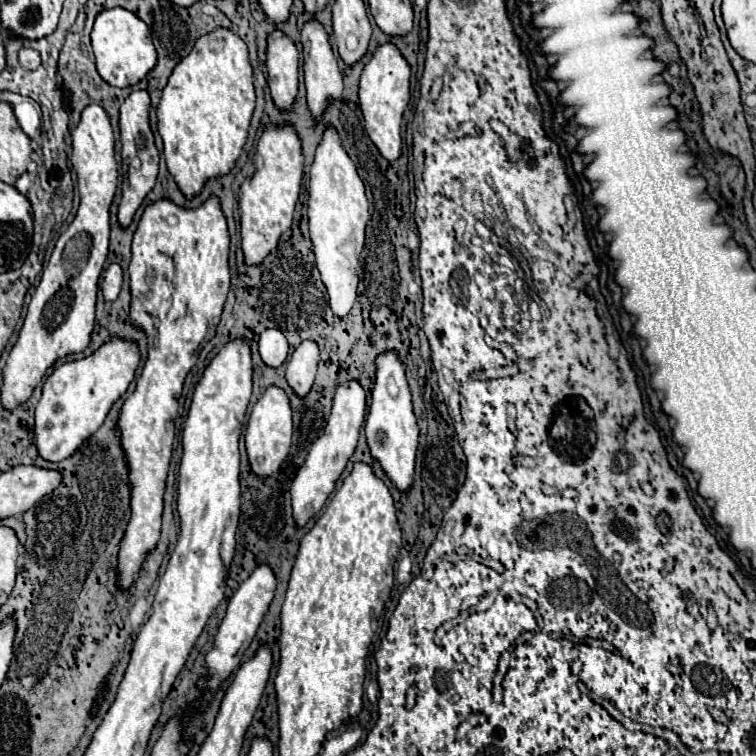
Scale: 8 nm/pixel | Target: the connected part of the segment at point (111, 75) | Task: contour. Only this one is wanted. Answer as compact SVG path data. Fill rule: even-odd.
M123 7L105 9L97 15L91 31L91 45L99 75L115 87L129 87L139 83L157 63L157 51L153 47L149 27L133 11Z

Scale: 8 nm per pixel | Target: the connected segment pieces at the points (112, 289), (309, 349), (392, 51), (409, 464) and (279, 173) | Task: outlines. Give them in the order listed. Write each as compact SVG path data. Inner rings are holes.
M113 263L107 271L105 271L105 279L103 279L103 295L107 301L115 301L121 289L121 265Z
M303 341L291 355L285 377L299 397L305 397L311 391L319 359L319 347L311 341Z
M383 43L375 49L363 67L359 83L359 105L365 119L365 131L381 155L395 161L401 155L401 119L409 103L409 63L395 43Z
M383 351L375 357L375 387L373 387L373 401L367 415L365 435L371 449L371 455L381 463L385 473L391 477L397 489L407 491L413 481L413 467L415 467L415 453L419 445L419 427L411 407L411 391L405 377L405 365L399 359L397 351Z
M267 123L265 131L257 143L257 151L253 155L255 173L247 177L241 185L239 195L239 211L241 211L241 239L243 239L243 255L245 263L257 265L261 263L279 243L279 237L285 229L291 227L295 203L301 191L303 179L303 151L297 129L293 125L273 125Z

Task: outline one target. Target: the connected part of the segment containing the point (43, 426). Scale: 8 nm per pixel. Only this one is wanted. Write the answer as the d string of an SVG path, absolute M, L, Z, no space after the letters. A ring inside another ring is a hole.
M111 337L89 357L59 365L45 381L35 411L37 451L47 461L67 459L105 421L111 405L127 391L139 365L141 353L135 341Z

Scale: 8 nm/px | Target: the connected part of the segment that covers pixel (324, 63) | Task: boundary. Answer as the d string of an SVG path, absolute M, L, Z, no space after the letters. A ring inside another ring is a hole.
M309 19L305 21L303 29L301 29L301 43L303 43L303 57L305 57L305 87L307 87L307 103L309 109L315 117L321 117L325 111L325 105L329 99L339 99L343 93L343 79L341 79L341 71L337 67L337 59L333 55L333 49L329 45L327 39L327 31L325 27L317 21L317 19Z

